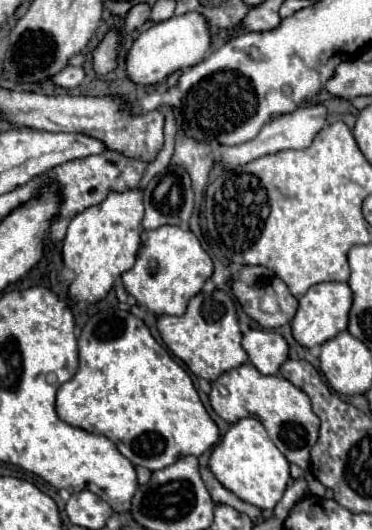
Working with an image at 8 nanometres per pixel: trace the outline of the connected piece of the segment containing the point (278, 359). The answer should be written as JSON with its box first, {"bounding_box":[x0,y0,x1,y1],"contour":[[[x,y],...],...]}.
{"bounding_box":[243,329,289,375],"contour":[[[251,329],[243,335],[243,349],[263,375],[277,375],[281,365],[289,359],[287,341],[275,331]]]}

